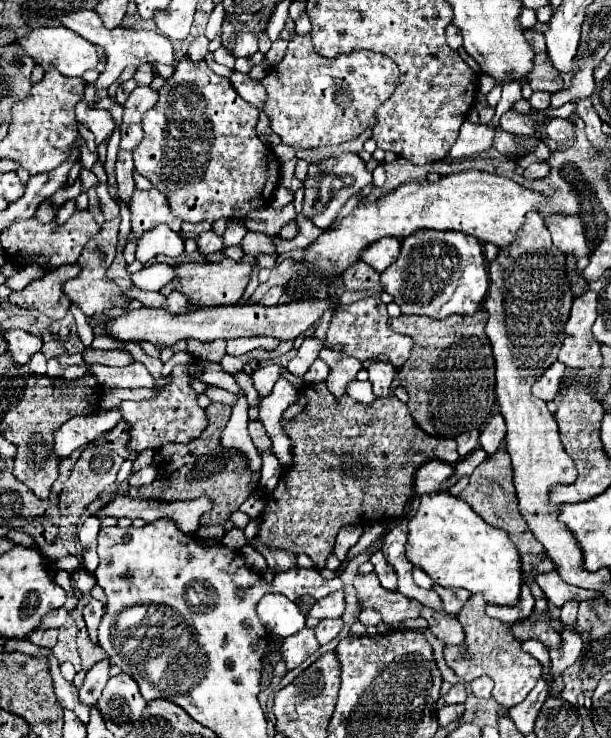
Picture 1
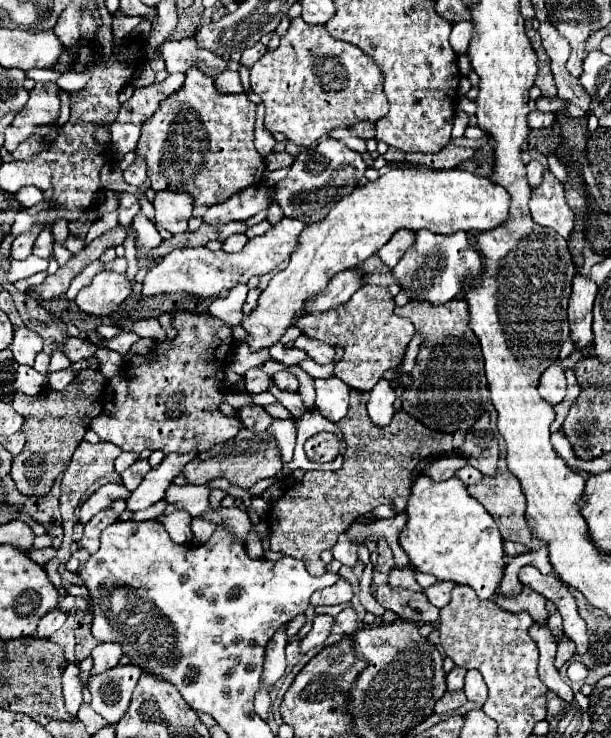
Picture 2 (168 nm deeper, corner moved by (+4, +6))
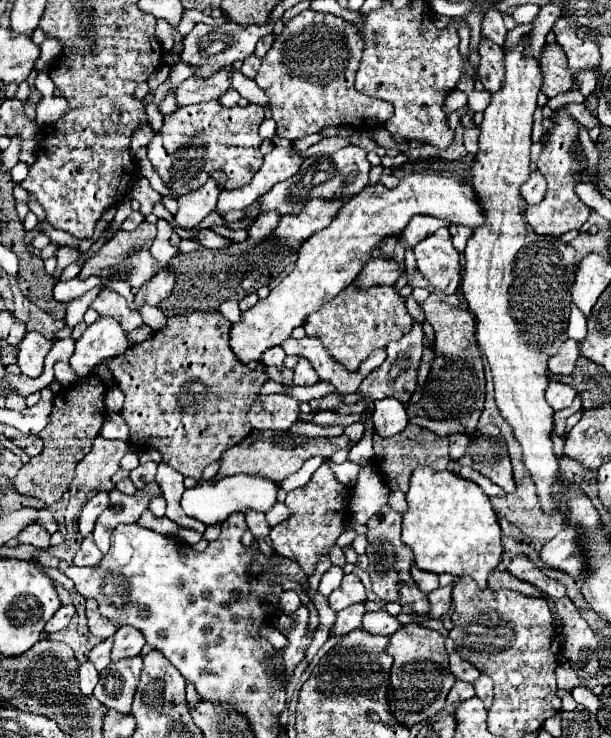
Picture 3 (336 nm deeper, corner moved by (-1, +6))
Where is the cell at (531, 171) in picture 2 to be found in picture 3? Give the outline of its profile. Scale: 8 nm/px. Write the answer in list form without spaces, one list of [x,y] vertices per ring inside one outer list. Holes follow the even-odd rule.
[[[538,170],[532,172],[530,178],[522,184],[520,194],[528,204],[538,204],[546,196],[546,180],[544,180],[544,176]]]

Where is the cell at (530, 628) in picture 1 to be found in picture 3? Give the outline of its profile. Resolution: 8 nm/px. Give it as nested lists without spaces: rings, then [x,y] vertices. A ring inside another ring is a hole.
[[[494,568],[490,572],[488,586],[492,586],[492,590],[510,588],[510,590],[516,590],[516,592],[522,592],[522,594],[528,594],[528,596],[542,596],[540,590],[536,590],[532,584],[526,584],[526,582],[514,578],[510,572],[504,572],[504,570],[498,570],[498,568]]]

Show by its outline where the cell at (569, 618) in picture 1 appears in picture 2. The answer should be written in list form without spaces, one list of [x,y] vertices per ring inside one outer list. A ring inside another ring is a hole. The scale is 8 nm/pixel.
[[[553,614],[547,618],[547,628],[551,632],[551,636],[559,642],[565,638],[565,632],[563,632],[563,618],[559,614]]]

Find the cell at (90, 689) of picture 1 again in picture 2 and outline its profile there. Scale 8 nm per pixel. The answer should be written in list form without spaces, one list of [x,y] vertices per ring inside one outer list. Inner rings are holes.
[[[103,642],[97,648],[93,648],[91,658],[93,658],[93,668],[91,676],[107,672],[109,668],[119,664],[119,658],[123,656],[123,648],[117,642]]]

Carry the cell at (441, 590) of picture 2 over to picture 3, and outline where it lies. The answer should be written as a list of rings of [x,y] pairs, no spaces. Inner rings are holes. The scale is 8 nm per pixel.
[[[444,586],[444,588],[436,588],[434,592],[428,594],[430,600],[430,618],[442,618],[444,614],[448,614],[450,606],[452,606],[452,586]]]

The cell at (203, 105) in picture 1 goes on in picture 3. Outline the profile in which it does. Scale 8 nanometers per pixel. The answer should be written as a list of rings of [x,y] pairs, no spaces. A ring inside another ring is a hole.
[[[210,100],[196,106],[184,106],[168,116],[162,130],[154,134],[154,140],[148,146],[148,158],[158,176],[176,194],[198,190],[212,170],[224,170],[228,176],[226,190],[236,190],[246,186],[264,162],[260,154],[262,138],[258,134],[262,120],[264,110],[256,104],[226,108],[220,106],[218,100]]]

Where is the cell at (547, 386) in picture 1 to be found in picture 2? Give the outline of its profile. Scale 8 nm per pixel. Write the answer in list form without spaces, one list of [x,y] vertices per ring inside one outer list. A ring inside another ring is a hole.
[[[555,362],[543,372],[539,382],[539,394],[549,404],[559,404],[565,398],[565,390],[567,390],[567,382],[565,382],[563,368],[559,366],[559,362]]]

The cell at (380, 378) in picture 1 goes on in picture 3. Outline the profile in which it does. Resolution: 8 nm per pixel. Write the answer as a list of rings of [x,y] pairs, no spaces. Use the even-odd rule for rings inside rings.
[[[384,398],[384,400],[376,400],[374,406],[376,410],[372,414],[372,422],[374,422],[374,430],[378,436],[390,438],[402,432],[404,426],[408,424],[406,408],[402,402],[396,402],[394,398]]]

